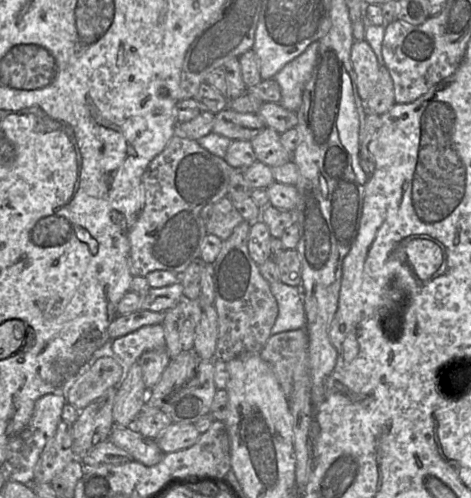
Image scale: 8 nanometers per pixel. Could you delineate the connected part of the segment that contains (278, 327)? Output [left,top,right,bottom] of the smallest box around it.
[270,281,306,334]

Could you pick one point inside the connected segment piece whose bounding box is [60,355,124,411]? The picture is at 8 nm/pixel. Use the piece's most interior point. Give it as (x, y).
(106, 372)

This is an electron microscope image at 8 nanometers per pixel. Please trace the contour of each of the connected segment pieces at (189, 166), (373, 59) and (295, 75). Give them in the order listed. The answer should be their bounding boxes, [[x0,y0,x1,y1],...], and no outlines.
[[129,135,234,277],[351,40,380,101],[274,42,319,113]]

